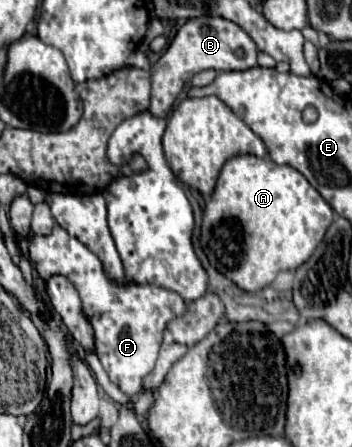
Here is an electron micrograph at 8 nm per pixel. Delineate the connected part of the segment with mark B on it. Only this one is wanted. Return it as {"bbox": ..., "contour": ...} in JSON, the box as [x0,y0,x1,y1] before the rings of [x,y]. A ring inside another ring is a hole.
{"bbox":[150,17,258,117],"contour":[[[196,17],[188,19],[172,39],[170,47],[164,51],[164,55],[158,59],[158,63],[152,65],[152,105],[150,113],[158,117],[166,117],[172,109],[176,97],[182,93],[184,85],[200,71],[214,69],[214,71],[244,71],[250,67],[256,67],[256,55],[258,47],[250,39],[246,31],[242,31],[236,23],[224,19],[224,17]]]}

